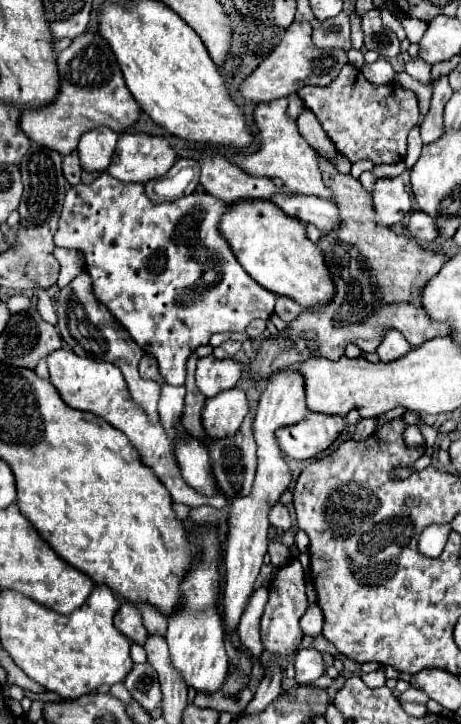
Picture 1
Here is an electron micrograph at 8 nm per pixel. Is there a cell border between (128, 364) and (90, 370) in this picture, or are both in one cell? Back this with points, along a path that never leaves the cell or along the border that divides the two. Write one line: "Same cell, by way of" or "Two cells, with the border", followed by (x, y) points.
Two cells, with the border (65, 346), (70, 348), (78, 357), (113, 363), (115, 366), (118, 366), (118, 369), (120, 369), (124, 376), (131, 398), (136, 403)

